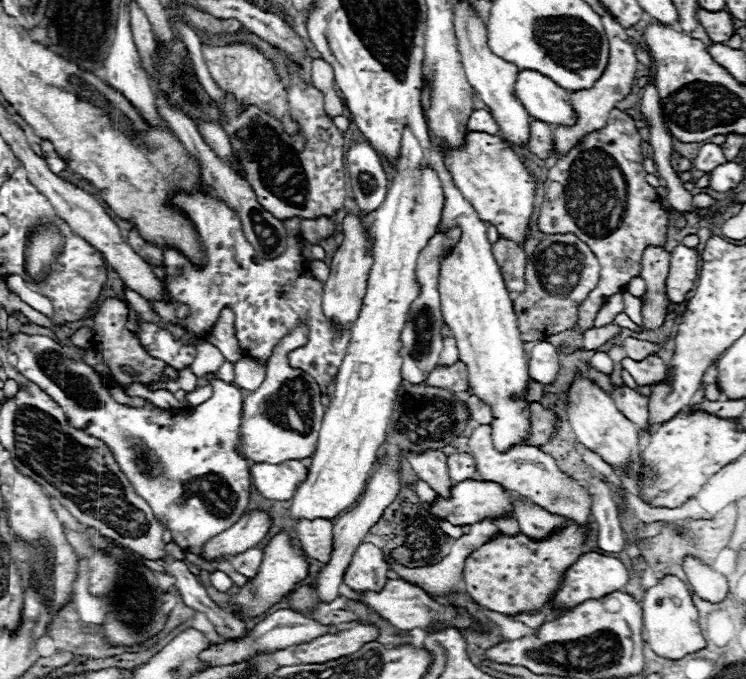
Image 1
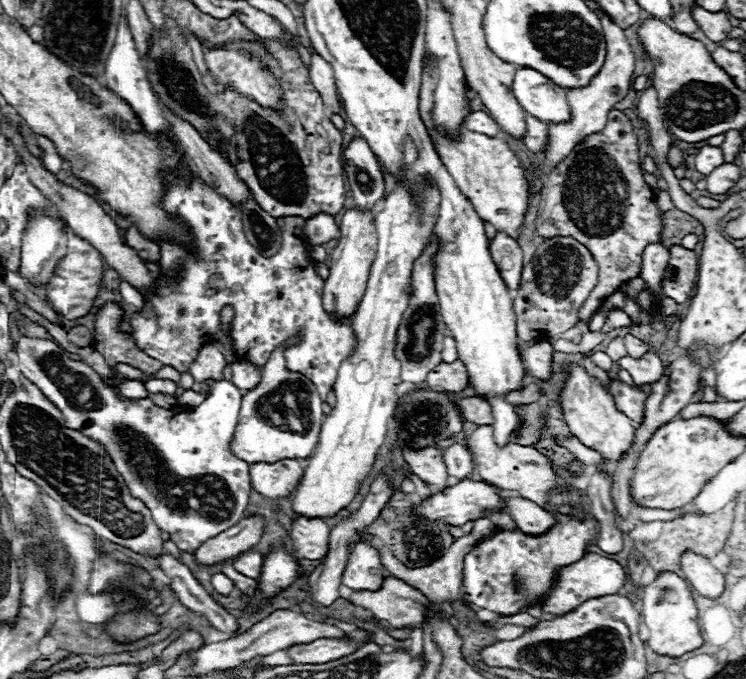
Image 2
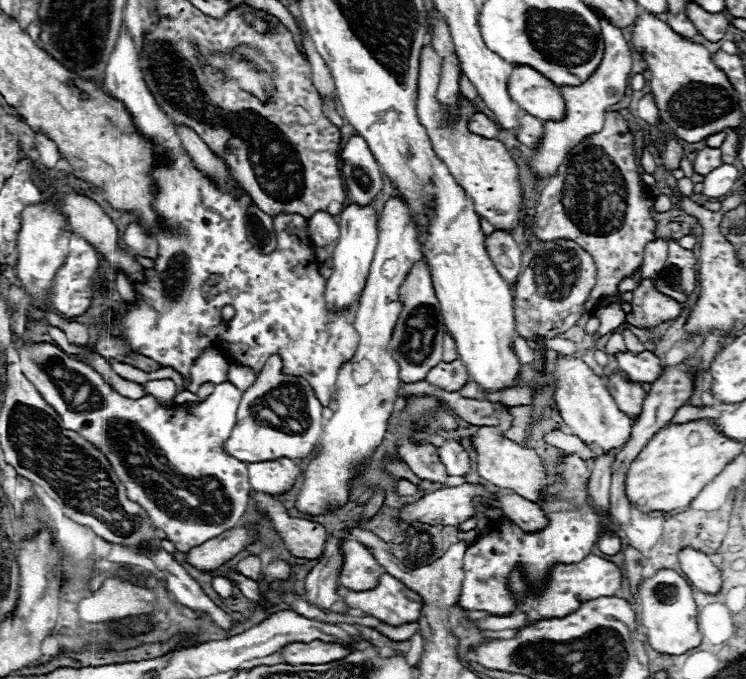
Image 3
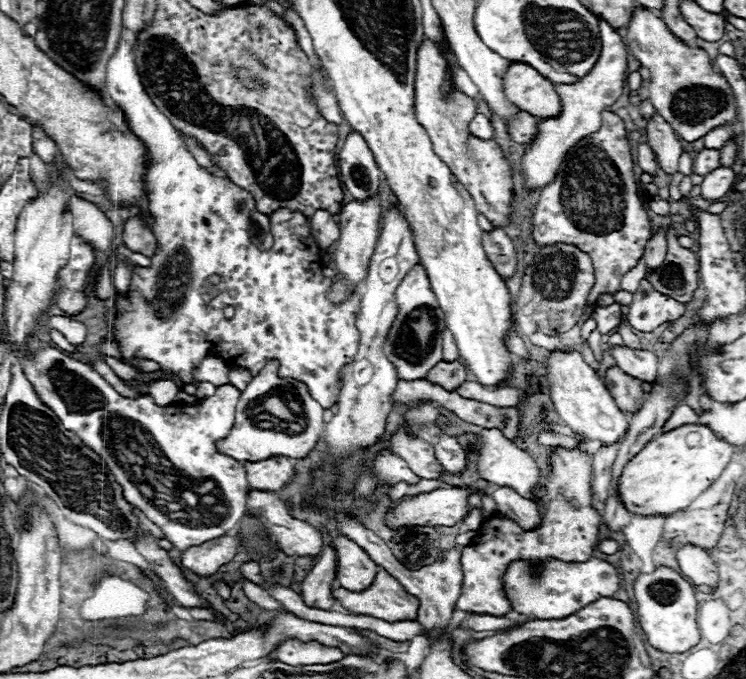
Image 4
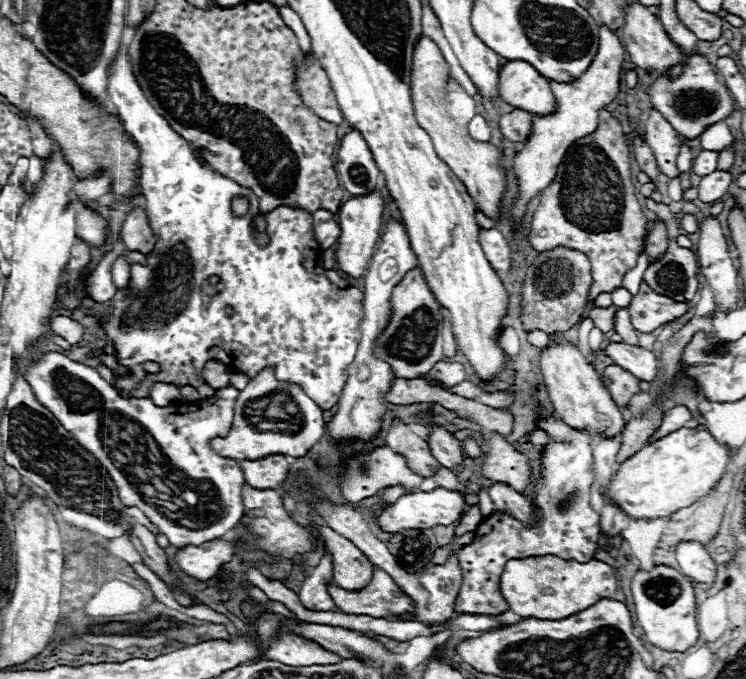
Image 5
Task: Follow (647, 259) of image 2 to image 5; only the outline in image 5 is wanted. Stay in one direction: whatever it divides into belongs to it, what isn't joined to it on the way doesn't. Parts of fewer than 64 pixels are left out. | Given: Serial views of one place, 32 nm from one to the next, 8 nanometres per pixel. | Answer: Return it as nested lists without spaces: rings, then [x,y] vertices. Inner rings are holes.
[[[654,224],[654,228],[650,230],[650,236],[646,240],[646,254],[648,254],[648,262],[652,264],[654,260],[664,256],[664,250],[668,248],[668,234],[666,234],[666,226],[664,224]]]

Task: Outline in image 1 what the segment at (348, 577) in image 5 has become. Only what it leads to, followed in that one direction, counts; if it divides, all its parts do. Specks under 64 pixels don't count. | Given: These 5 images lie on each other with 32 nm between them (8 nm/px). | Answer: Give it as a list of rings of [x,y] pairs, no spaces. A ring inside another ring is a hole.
[[[364,542],[352,556],[352,562],[344,574],[344,584],[354,592],[380,592],[388,582],[388,562],[376,544]]]

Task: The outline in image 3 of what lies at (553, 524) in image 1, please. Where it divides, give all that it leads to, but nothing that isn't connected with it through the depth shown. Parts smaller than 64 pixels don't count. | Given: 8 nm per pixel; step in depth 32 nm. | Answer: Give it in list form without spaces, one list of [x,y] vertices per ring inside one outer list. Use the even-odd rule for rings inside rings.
[[[502,490],[496,492],[496,498],[500,502],[502,512],[510,520],[514,520],[514,524],[520,526],[520,530],[540,532],[548,524],[548,518],[538,504],[534,504],[534,502],[514,494],[514,492],[502,492]]]

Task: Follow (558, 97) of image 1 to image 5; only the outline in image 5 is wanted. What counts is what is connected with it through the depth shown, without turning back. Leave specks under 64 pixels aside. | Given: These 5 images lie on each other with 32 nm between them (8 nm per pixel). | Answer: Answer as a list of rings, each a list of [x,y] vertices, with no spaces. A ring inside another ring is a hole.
[[[508,60],[504,64],[500,72],[500,96],[530,114],[546,116],[556,110],[556,96],[548,78],[522,60]]]

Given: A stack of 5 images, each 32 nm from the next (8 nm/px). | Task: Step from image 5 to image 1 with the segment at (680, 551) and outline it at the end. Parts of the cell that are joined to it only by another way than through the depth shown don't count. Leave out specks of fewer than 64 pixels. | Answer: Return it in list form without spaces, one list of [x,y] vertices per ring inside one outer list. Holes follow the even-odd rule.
[[[698,558],[684,562],[684,572],[690,578],[692,590],[708,602],[722,602],[728,594],[728,582],[722,574],[716,574],[712,568],[704,566]]]

